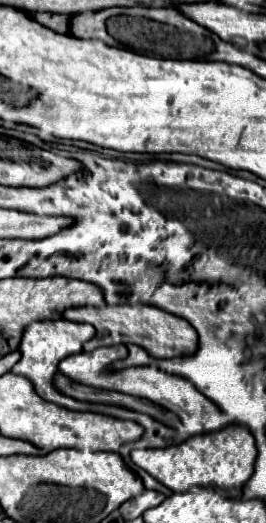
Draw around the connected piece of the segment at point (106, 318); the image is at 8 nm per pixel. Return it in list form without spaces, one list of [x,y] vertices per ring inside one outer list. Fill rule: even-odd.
[[[106,305],[106,307],[70,307],[64,311],[64,319],[76,321],[76,323],[90,323],[96,329],[96,335],[84,343],[84,351],[94,351],[102,345],[118,345],[118,343],[136,343],[144,347],[150,355],[160,359],[170,359],[178,355],[188,355],[196,349],[198,335],[194,327],[182,319],[176,317],[164,309],[158,309],[154,305]]]

